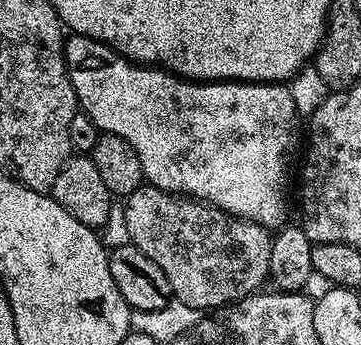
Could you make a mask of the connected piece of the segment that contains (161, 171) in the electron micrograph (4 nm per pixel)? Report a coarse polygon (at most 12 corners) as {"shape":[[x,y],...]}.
{"shape":[[66,39],[80,111],[152,187],[286,223],[284,83]]}

